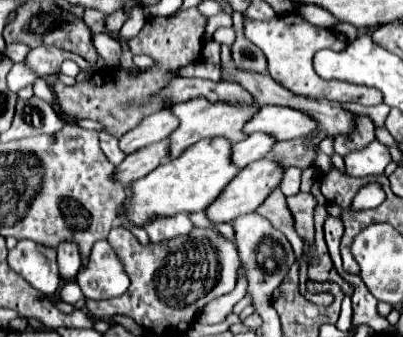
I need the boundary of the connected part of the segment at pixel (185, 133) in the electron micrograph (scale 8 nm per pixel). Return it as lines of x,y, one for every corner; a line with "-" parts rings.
195,99
195,101
173,105
171,111
179,119
179,127
169,137
169,159
179,157
187,147
191,147
193,143
197,143
201,139
225,137
231,143
243,141
247,137
247,135
243,135
243,125
251,119
251,115
255,115
257,109
259,107
247,107
247,105
237,107
237,105
227,105
227,103
215,103
215,105
211,105
205,99

